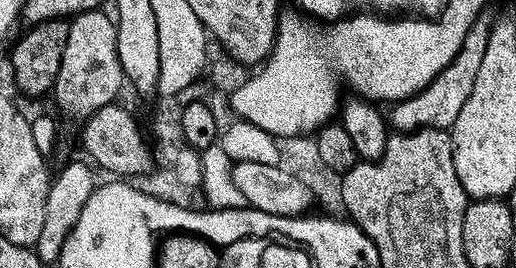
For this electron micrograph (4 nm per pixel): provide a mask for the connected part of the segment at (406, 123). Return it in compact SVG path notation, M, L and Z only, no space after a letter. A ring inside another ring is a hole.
M485 17L477 18L451 65L440 71L435 81L431 81L422 91L409 99L399 99L388 108L387 122L394 132L420 131L422 127L452 128L455 117L459 117L467 97L471 97L471 89L475 86L475 77L479 74L479 65L483 61L483 53L487 53L490 26L490 20L485 20Z

